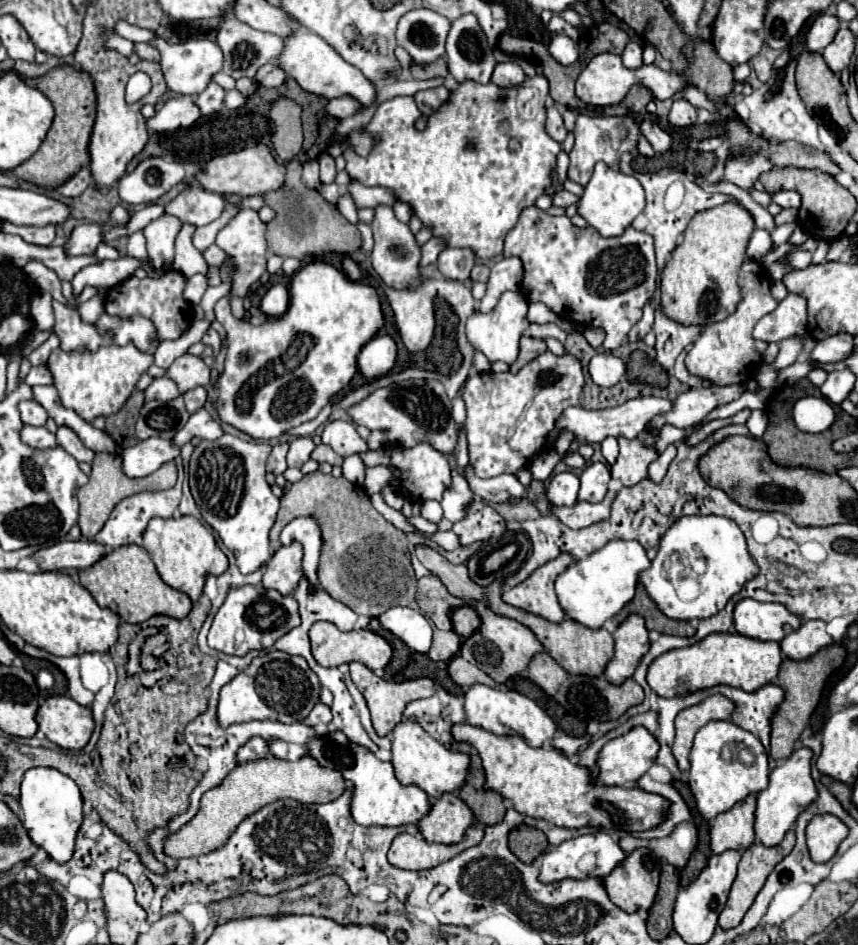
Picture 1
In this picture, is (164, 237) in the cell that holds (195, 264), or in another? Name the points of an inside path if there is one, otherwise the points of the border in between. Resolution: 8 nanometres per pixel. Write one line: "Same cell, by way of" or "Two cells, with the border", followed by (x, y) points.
Two cells, with the border (172, 262), (174, 260), (175, 255), (175, 240), (178, 236), (179, 230), (181, 229), (182, 222)

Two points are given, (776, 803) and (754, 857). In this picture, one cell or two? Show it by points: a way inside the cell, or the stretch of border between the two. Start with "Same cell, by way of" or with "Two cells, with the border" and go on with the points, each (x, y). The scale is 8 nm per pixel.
Two cells, with the border (756, 841), (766, 847), (774, 847), (774, 845), (779, 845), (784, 840), (788, 831), (794, 829)

